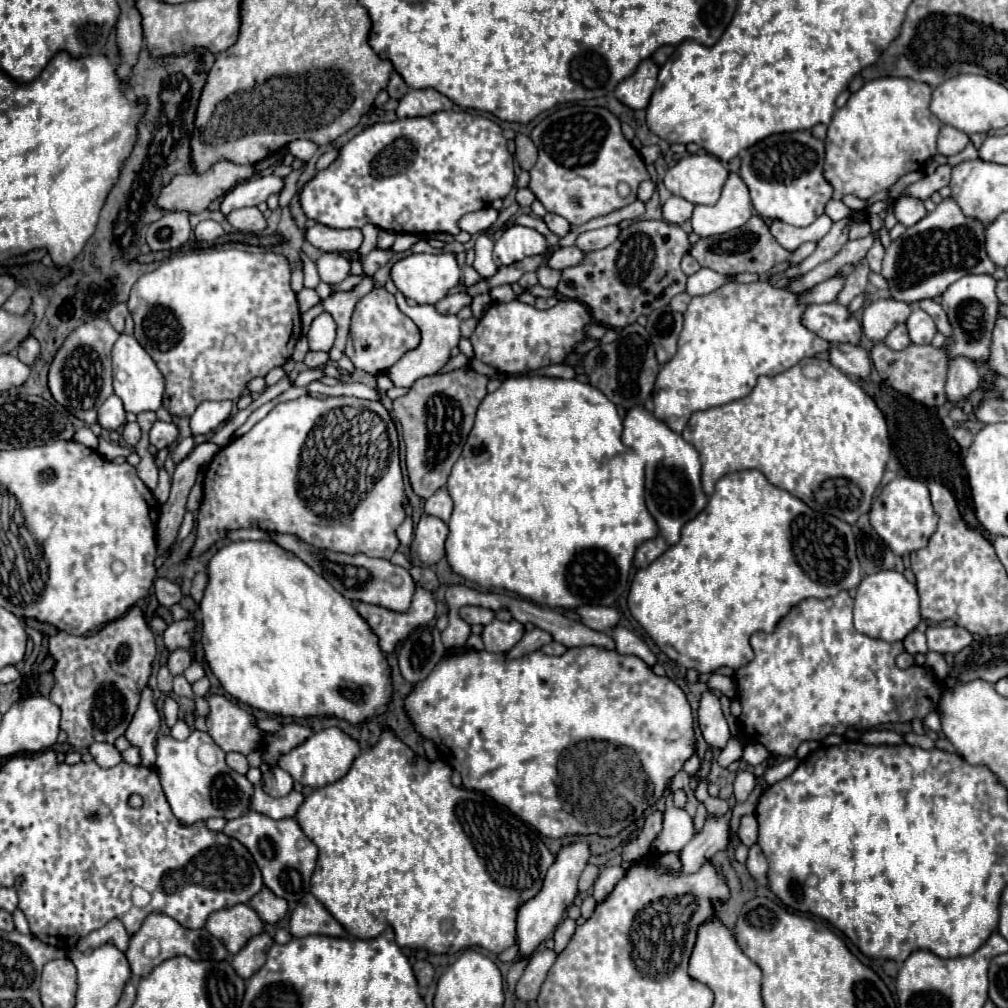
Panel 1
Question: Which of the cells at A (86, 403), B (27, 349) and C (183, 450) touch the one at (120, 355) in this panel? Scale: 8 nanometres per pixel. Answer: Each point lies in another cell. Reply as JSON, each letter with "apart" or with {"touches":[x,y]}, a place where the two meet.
{"A":{"touches":[111,364]},"B":"apart","C":"apart"}

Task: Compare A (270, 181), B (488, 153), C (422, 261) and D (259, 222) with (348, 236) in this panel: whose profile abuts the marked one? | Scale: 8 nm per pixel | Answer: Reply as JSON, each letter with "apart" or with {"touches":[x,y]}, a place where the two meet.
{"A":"apart","B":{"touches":[337,228]},"C":"apart","D":"apart"}

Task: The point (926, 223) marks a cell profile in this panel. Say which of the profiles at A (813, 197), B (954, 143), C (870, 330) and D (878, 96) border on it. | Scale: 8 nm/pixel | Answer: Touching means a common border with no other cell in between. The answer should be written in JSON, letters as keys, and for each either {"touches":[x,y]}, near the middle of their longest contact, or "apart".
{"A":"apart","B":"apart","C":{"touches":[898,300]},"D":"apart"}

